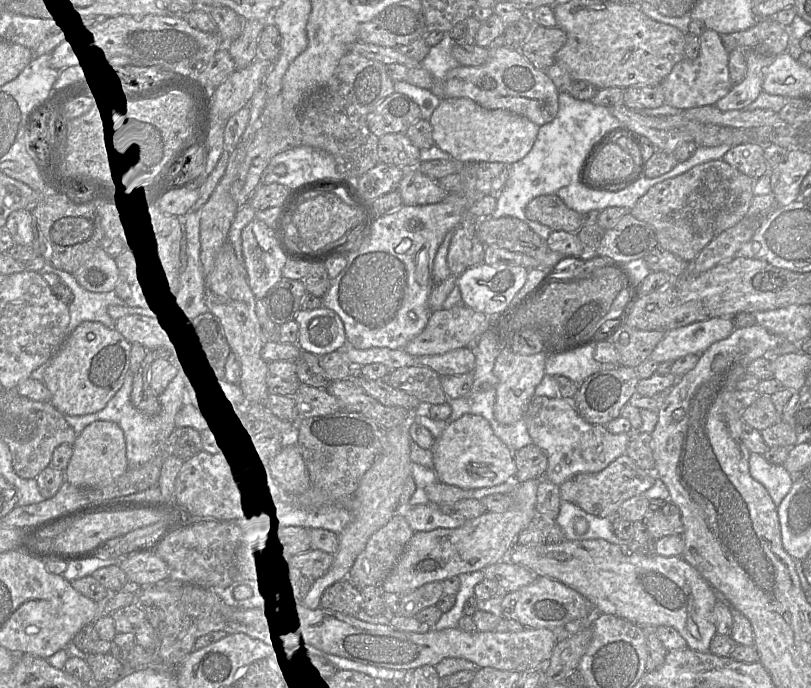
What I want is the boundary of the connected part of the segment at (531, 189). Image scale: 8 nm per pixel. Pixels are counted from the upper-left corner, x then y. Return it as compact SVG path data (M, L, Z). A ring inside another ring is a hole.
M559 92L558 102L559 109L556 117L551 122L539 126L536 140L529 153L521 160L511 164L510 175L503 189L497 194L496 208L491 215L494 219L503 216L516 217L525 222L545 241L553 230L548 226L528 219L525 215L527 204L537 196L556 194L560 188L576 181L583 185L585 167L596 147L606 136L615 130L628 128L621 125L620 121L610 113L608 108L595 105L591 100L578 100L571 96L569 92Z

